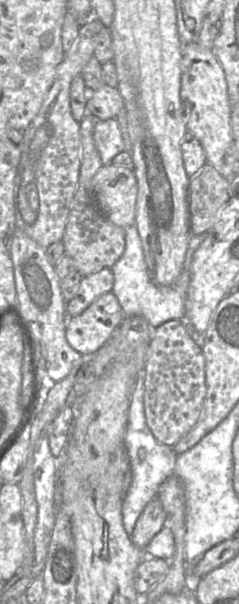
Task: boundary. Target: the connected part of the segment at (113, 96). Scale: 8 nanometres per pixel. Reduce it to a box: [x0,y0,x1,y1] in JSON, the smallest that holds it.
[86,84,124,120]

